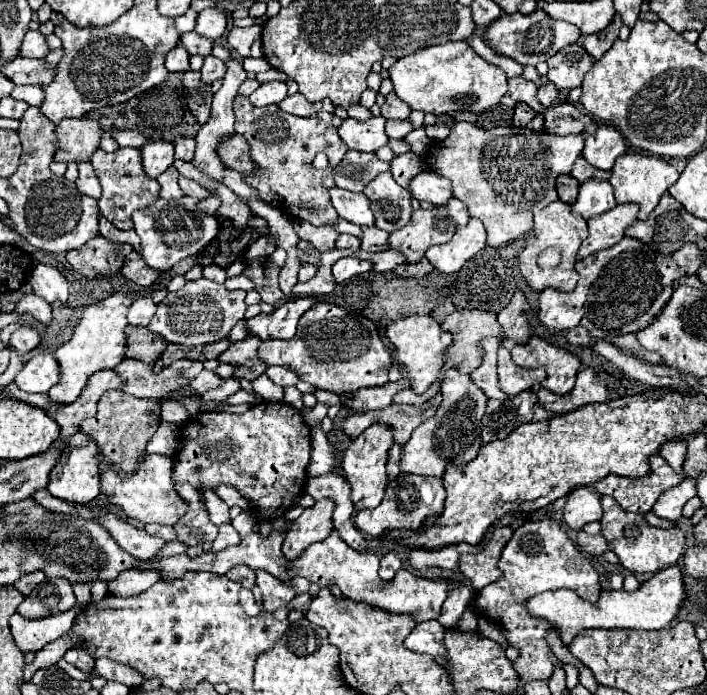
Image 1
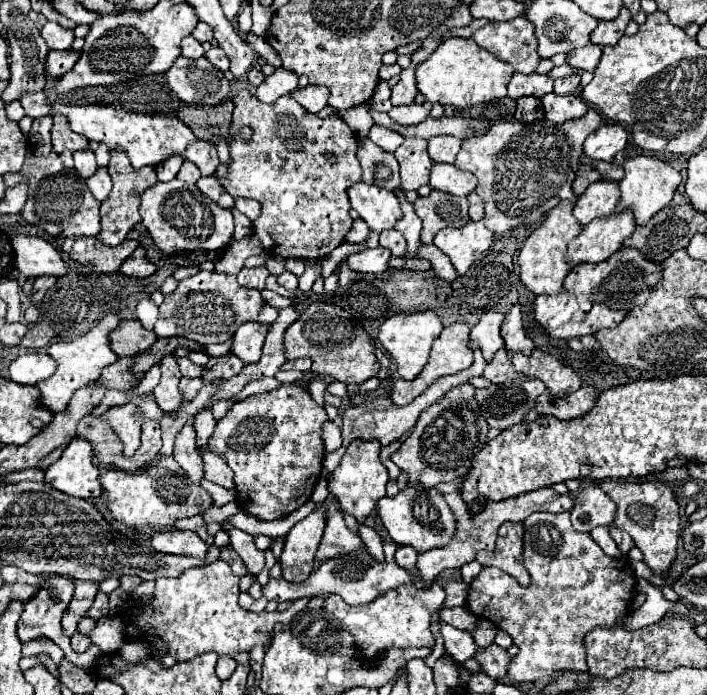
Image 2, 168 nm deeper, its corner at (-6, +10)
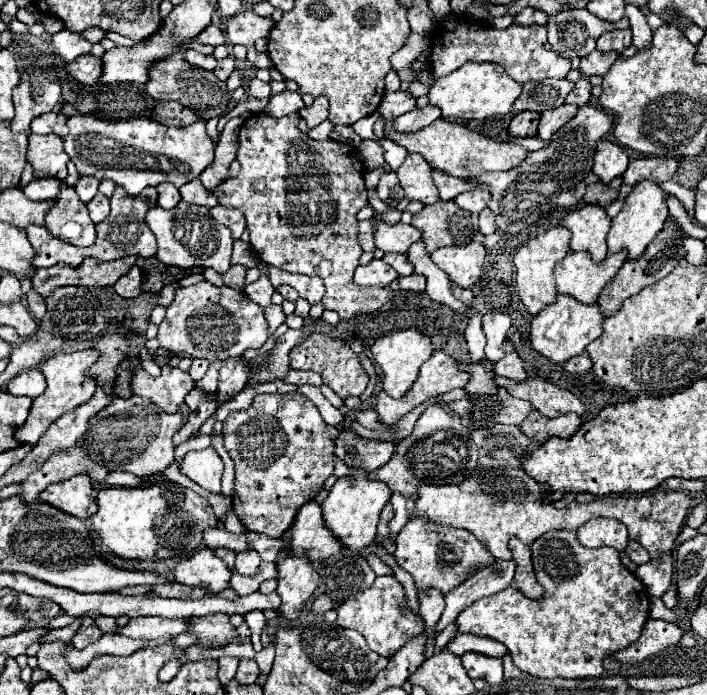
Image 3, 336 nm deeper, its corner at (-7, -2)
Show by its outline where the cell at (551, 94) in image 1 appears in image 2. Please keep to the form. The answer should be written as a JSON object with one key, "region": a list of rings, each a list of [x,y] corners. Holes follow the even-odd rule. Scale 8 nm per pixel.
{"region":[[[578,74],[560,78],[560,80],[554,82],[554,92],[556,94],[574,94],[578,90],[580,90],[580,76]]]}

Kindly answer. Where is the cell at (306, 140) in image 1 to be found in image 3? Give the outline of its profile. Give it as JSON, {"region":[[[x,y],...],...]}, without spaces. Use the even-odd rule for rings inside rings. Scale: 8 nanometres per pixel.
{"region":[[[297,112],[285,116],[285,118],[271,118],[267,114],[253,114],[249,120],[245,120],[245,124],[241,126],[239,130],[239,150],[237,150],[237,162],[241,164],[241,172],[237,178],[229,178],[229,180],[223,180],[215,190],[213,194],[217,196],[219,204],[223,206],[233,206],[233,208],[241,208],[241,212],[245,214],[245,220],[247,220],[247,228],[249,228],[249,234],[251,234],[251,246],[255,248],[255,252],[259,254],[259,258],[275,268],[281,268],[285,272],[297,272],[297,274],[307,274],[307,276],[321,276],[325,280],[325,296],[323,296],[323,306],[329,308],[329,310],[335,310],[343,320],[349,320],[353,318],[355,314],[363,314],[363,312],[375,312],[379,310],[387,300],[393,298],[393,294],[387,294],[389,290],[387,288],[367,288],[367,286],[357,286],[353,284],[353,272],[359,264],[359,256],[363,254],[359,242],[357,242],[357,220],[355,220],[355,214],[367,204],[367,190],[363,186],[363,162],[359,158],[359,150],[351,144],[345,144],[345,142],[337,142],[337,140],[313,140],[309,138],[307,134],[303,134],[299,128],[297,128],[297,118],[301,118]]]}

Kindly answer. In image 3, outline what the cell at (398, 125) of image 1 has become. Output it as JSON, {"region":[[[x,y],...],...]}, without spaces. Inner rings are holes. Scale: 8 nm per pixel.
{"region":[[[431,104],[425,106],[425,108],[413,108],[411,112],[399,116],[395,122],[393,122],[393,130],[395,132],[401,132],[401,134],[409,134],[409,132],[417,132],[425,126],[429,126],[433,120],[441,118],[441,110],[439,108],[433,108]]]}

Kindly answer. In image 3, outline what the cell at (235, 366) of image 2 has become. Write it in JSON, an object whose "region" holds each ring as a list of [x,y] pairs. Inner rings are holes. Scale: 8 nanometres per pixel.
{"region":[[[197,386],[185,396],[185,402],[191,410],[191,416],[189,416],[189,424],[185,424],[185,428],[181,428],[181,434],[175,438],[175,446],[185,442],[189,438],[189,432],[197,432],[197,428],[203,424],[203,420],[209,414],[213,414],[219,406],[215,394],[207,394],[203,390],[199,390]]]}

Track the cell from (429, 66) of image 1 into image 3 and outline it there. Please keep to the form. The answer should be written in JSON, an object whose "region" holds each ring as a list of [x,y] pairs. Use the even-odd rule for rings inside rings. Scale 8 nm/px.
{"region":[[[467,62],[449,76],[443,76],[433,82],[429,90],[431,106],[441,108],[443,118],[447,120],[485,120],[493,116],[505,116],[513,112],[513,100],[521,94],[521,84],[509,78],[509,74],[491,62]]]}

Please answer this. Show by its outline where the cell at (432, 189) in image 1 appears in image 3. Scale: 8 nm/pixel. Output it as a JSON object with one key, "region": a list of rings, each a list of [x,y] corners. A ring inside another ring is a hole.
{"region":[[[475,188],[475,190],[469,190],[469,192],[463,192],[463,194],[455,196],[453,202],[455,202],[459,208],[467,210],[467,212],[479,214],[479,212],[487,206],[487,202],[489,202],[489,192]]]}

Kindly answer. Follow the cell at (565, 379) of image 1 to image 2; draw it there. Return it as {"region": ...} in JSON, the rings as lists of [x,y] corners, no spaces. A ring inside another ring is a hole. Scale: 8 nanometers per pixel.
{"region":[[[534,350],[530,356],[524,354],[512,356],[512,366],[516,368],[516,372],[528,378],[542,380],[546,384],[546,390],[556,398],[568,396],[582,386],[580,376],[572,368],[564,366],[562,362],[558,362],[556,358],[542,350]]]}

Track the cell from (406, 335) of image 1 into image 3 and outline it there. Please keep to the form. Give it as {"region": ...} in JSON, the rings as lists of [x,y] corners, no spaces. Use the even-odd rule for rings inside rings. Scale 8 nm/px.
{"region":[[[397,330],[397,332],[391,332],[383,338],[379,338],[373,348],[371,348],[371,354],[375,358],[375,362],[381,366],[383,370],[383,376],[381,376],[381,382],[383,382],[383,390],[389,392],[389,396],[393,398],[401,398],[411,386],[413,382],[417,380],[417,374],[421,370],[421,366],[431,358],[433,354],[433,344],[431,344],[431,338],[425,336],[423,332],[419,330]]]}

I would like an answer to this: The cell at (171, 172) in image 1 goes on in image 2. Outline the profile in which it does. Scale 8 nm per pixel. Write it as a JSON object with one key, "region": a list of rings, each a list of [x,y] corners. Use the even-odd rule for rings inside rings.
{"region":[[[184,160],[182,168],[180,168],[180,172],[178,172],[178,178],[180,178],[180,180],[184,180],[186,184],[196,184],[196,180],[198,180],[200,176],[202,176],[202,174],[200,174],[200,170],[198,170],[192,162]]]}

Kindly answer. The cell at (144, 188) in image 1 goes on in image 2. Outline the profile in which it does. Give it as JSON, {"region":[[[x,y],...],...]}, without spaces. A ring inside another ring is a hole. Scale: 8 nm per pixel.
{"region":[[[112,150],[110,152],[110,166],[108,166],[108,172],[112,176],[112,192],[110,196],[102,202],[100,206],[100,220],[102,220],[102,230],[98,232],[98,240],[104,242],[106,246],[118,246],[126,234],[142,220],[140,218],[140,196],[146,188],[154,186],[158,180],[156,180],[156,170],[154,168],[142,168],[142,170],[134,170],[130,160],[124,156],[124,152],[120,150]]]}

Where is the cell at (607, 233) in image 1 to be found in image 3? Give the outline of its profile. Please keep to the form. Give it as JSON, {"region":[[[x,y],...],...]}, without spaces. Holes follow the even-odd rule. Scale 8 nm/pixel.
{"region":[[[623,250],[609,254],[599,264],[591,260],[589,252],[569,252],[555,268],[557,292],[571,294],[583,304],[593,304],[625,260],[627,254]]]}

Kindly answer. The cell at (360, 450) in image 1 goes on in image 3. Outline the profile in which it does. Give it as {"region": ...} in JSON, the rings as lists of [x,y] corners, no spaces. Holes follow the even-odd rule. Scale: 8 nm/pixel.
{"region":[[[349,468],[347,478],[339,478],[333,488],[329,490],[329,496],[321,504],[325,524],[329,530],[341,540],[341,544],[353,552],[367,548],[377,534],[377,524],[379,524],[379,514],[383,506],[389,502],[391,490],[387,484],[369,480],[369,474],[363,468]]]}

